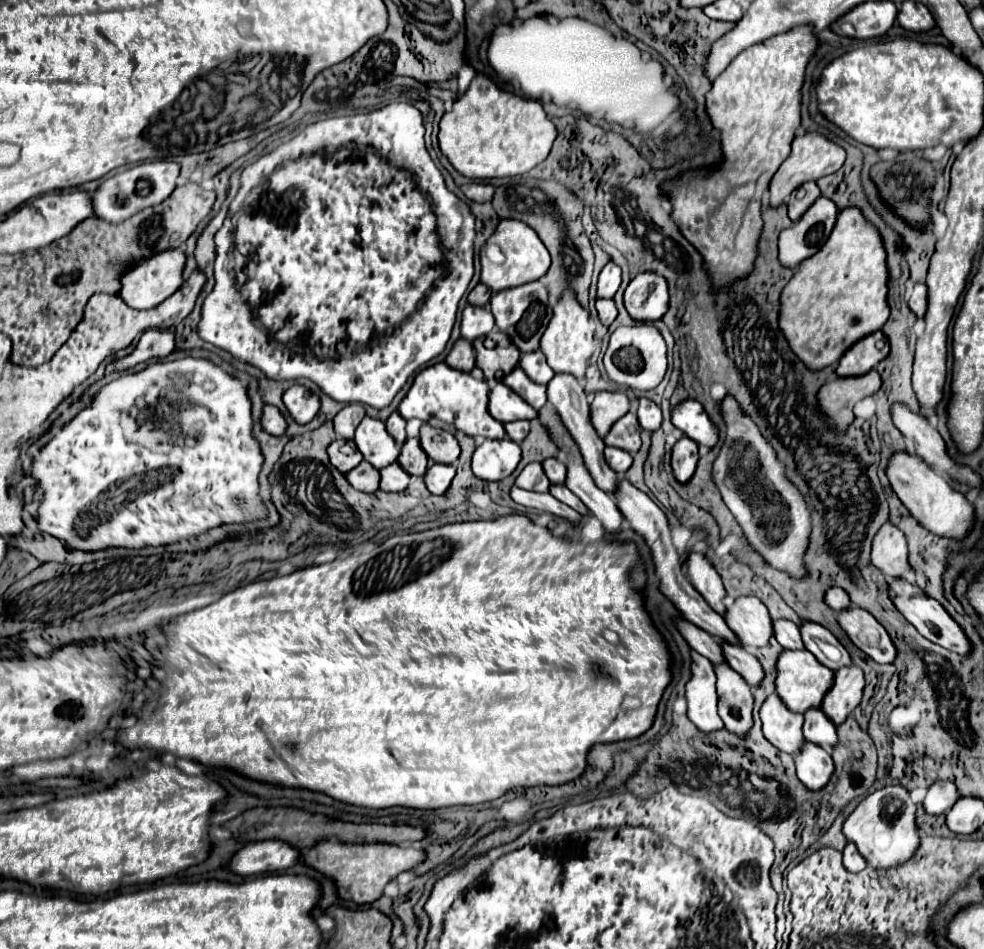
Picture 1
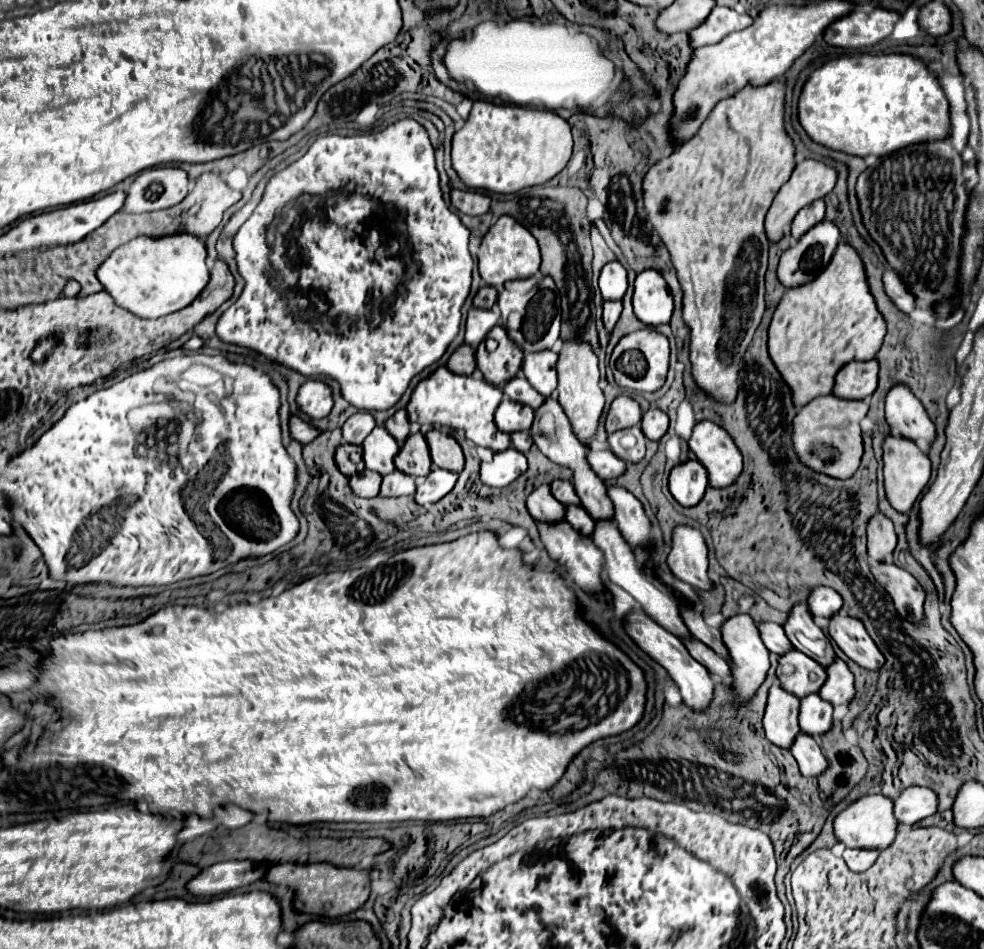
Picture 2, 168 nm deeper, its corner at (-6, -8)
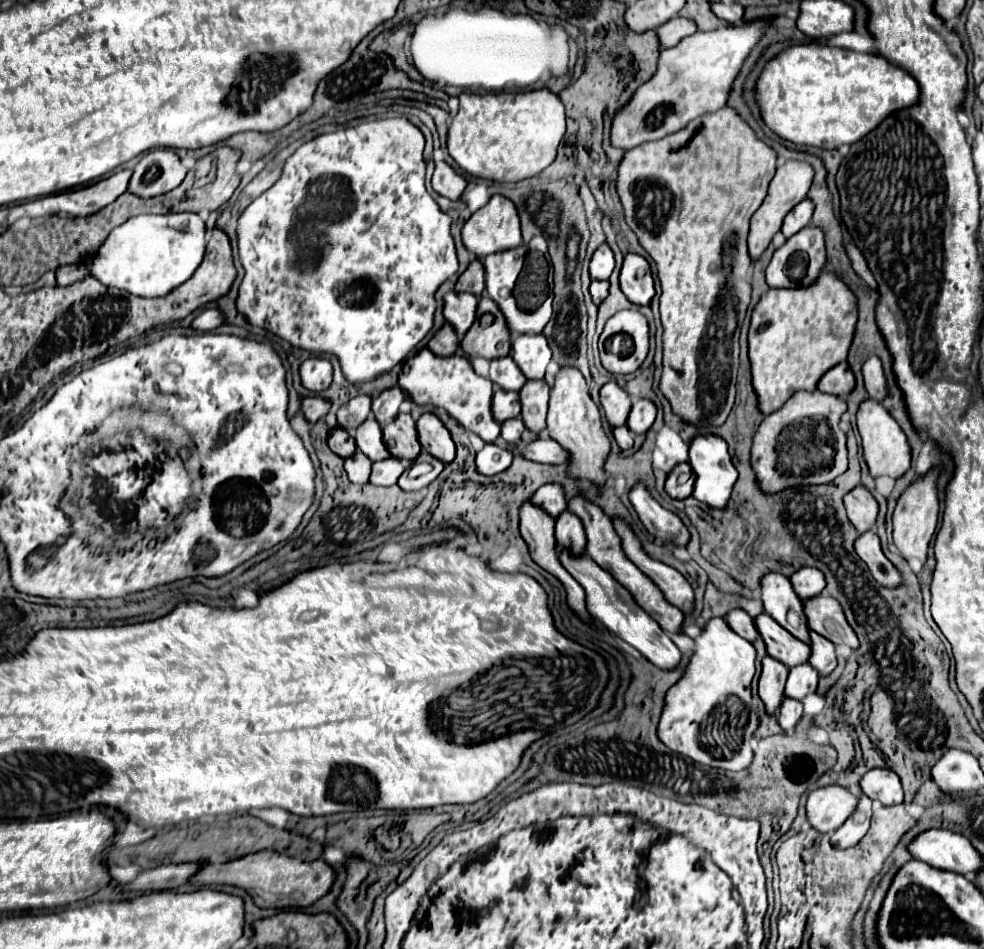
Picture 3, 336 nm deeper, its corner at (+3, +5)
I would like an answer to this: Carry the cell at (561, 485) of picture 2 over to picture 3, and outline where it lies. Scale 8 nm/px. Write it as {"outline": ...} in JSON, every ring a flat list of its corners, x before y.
{"outline":[[559,484,541,486,535,492,535,496,531,498,531,502,535,506,543,508,551,518,557,518,567,508,567,502,565,502,565,496,563,496,563,488]]}

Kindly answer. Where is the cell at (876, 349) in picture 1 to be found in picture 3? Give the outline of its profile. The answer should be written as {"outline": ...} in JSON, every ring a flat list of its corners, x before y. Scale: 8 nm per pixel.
{"outline":[[841,362,823,374,817,390,823,394,845,398,853,390,853,386,855,386,855,376,849,370,849,364]]}

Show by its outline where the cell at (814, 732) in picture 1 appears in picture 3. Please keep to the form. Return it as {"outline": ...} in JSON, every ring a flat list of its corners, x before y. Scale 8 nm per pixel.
{"outline":[[799,664,789,670,789,678,785,684,785,696,803,700,809,692,817,690,819,674,811,664]]}

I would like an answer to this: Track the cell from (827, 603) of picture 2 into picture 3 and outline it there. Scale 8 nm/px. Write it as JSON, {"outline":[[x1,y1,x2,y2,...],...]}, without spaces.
{"outline":[[799,568,789,580,791,580,791,584,793,584,793,588,801,600,817,596,825,588,825,578,815,568]]}

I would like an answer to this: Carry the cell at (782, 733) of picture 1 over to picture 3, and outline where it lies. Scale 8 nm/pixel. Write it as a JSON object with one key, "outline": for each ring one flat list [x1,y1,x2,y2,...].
{"outline":[[765,656,761,666,763,668,759,676,759,696,765,702,767,712,773,714,779,708,779,702,783,700,783,686,785,686,789,668,771,656]]}

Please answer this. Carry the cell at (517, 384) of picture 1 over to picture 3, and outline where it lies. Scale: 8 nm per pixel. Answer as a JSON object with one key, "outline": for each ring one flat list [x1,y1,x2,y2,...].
{"outline":[[511,356,505,358,495,358,491,360,491,368,489,368,489,380,503,390,519,390,519,386,523,386,523,374,521,370,515,366,515,360]]}

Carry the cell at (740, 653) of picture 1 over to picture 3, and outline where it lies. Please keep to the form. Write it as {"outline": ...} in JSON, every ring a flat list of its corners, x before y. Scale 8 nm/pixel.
{"outline":[[615,520,613,524,615,524,617,534,623,540,623,552,627,554,627,558,631,558,631,562,635,562,639,566,639,570,643,570,659,586,659,590,663,590,665,598,673,606,679,606,679,610,689,614,693,610,693,590,687,584,687,580,675,568,649,558,643,552,641,542,637,540,637,536,633,534,633,530,629,528,627,522]]}

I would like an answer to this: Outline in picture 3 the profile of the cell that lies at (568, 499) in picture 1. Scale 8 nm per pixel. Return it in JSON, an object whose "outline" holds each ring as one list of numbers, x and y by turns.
{"outline":[[567,510,555,522,555,538,563,550,569,550,573,556,583,556,587,538,581,520]]}

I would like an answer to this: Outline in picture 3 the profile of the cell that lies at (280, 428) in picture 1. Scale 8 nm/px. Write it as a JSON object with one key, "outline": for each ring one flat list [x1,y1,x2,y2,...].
{"outline":[[311,396,311,398,305,398,301,402,301,412,305,414,305,418,311,424,315,424,317,420,321,420,329,412,329,408,331,408,331,402,325,400,325,398,321,398,321,396]]}

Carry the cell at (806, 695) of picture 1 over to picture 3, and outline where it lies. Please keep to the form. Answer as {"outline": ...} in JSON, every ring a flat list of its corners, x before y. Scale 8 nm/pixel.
{"outline":[[759,614,755,618,755,626,757,632,761,634,769,656,777,658,779,662,785,662,785,666,797,666,807,662,811,650,805,642,795,640,795,636,791,636,787,630,783,630,769,614]]}

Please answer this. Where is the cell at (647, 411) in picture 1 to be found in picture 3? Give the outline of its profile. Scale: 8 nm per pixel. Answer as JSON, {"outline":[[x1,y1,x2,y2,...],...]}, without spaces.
{"outline":[[635,400,627,418,627,428,635,434,645,434,655,420,655,406,649,400]]}

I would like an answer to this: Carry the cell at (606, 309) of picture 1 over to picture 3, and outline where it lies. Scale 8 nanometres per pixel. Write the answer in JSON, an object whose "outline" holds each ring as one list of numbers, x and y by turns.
{"outline":[[591,280,591,296,595,304,601,304,609,294,609,280]]}

